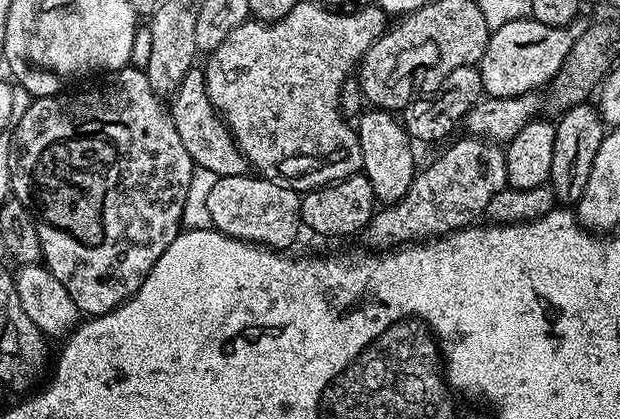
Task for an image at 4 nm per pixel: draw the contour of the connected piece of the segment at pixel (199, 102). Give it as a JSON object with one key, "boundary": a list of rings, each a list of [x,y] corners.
{"boundary":[[[192,69],[184,73],[184,81],[180,81],[180,85],[174,90],[168,103],[168,110],[176,125],[176,133],[180,133],[180,141],[184,149],[188,149],[188,157],[192,157],[195,167],[212,169],[212,173],[216,173],[219,177],[247,174],[247,156],[234,142],[233,135],[226,128],[222,116],[215,111],[208,97],[205,70]]]}

